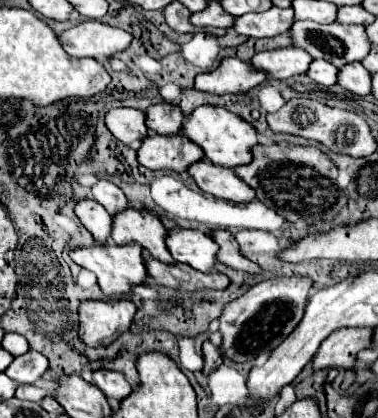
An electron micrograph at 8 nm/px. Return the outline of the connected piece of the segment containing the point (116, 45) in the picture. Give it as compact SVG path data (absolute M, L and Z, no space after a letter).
M89 19L65 31L59 41L71 57L95 57L101 61L103 57L125 51L131 45L133 35L119 27Z

